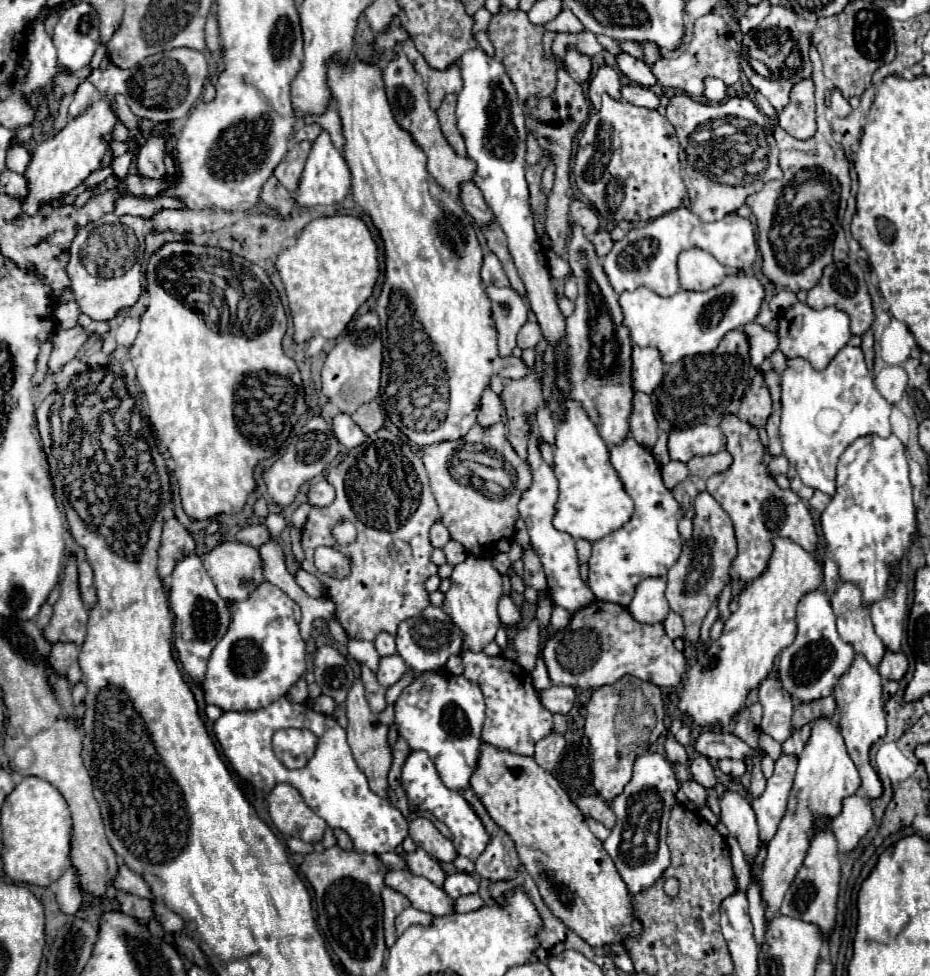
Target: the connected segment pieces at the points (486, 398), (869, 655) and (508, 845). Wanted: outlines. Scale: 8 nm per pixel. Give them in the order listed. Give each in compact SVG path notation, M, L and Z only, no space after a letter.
M488 387L482 393L482 401L480 401L480 413L478 413L478 423L482 427L492 427L502 419L502 405L498 395Z
M842 581L836 593L830 599L840 639L860 655L868 659L870 665L880 665L880 657L884 657L884 643L874 631L870 621L870 611L862 605L862 597L856 585Z
M472 789L464 791L462 797L474 807L476 815L482 819L486 831L490 833L490 843L476 861L476 873L488 881L510 881L510 879L514 879L518 873L518 867L520 867L520 859L516 855L514 841L510 839L510 835L506 831L502 831L492 821L492 817L484 809L482 801L476 797L476 793Z

